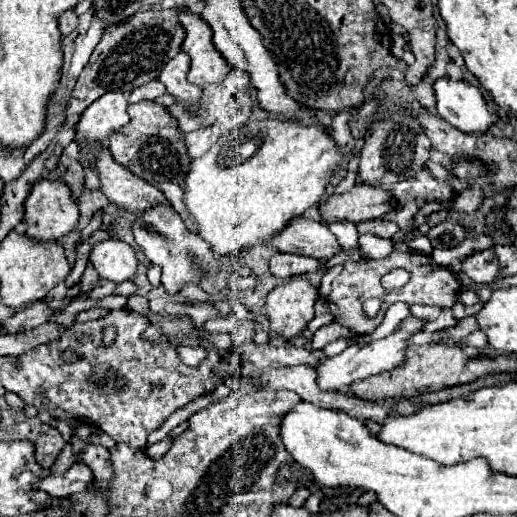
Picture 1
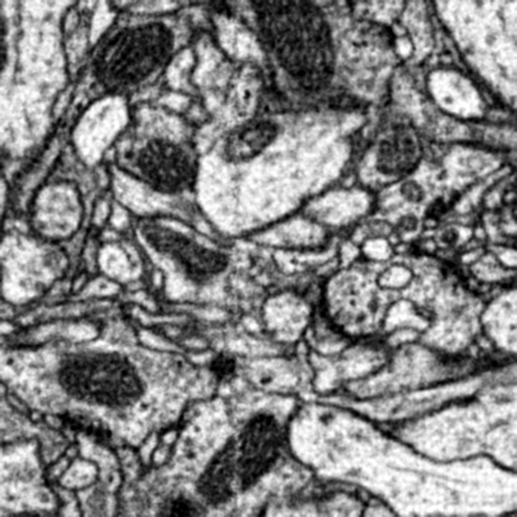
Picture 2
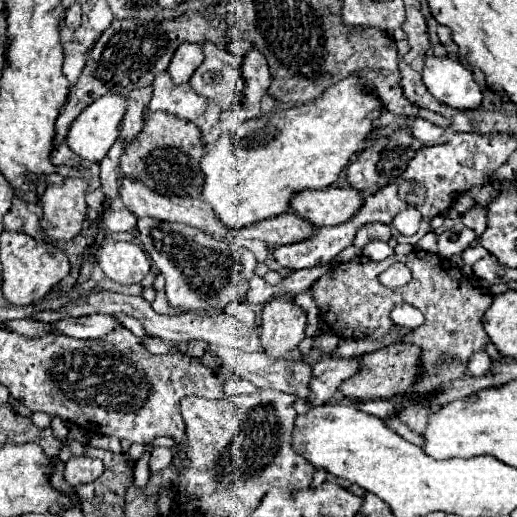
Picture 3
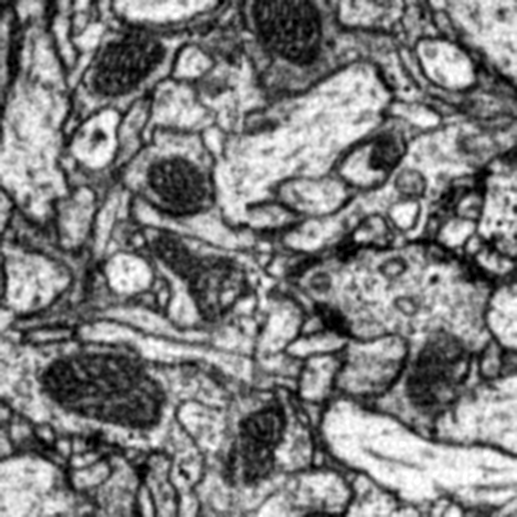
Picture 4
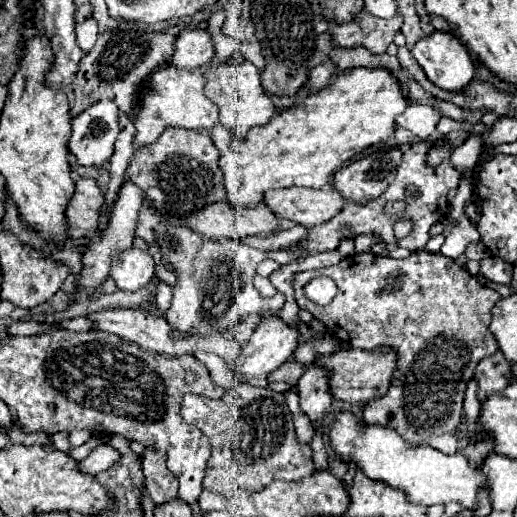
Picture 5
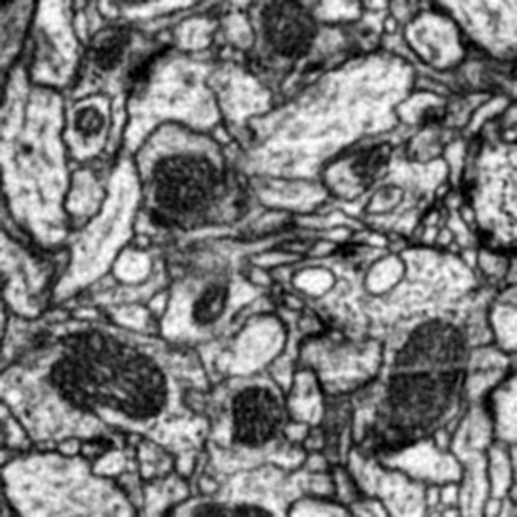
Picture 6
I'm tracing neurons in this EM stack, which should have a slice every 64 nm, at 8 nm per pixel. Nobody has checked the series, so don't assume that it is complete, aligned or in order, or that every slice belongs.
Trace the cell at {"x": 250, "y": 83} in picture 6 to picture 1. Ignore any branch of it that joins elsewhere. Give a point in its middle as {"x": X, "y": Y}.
{"x": 208, "y": 67}

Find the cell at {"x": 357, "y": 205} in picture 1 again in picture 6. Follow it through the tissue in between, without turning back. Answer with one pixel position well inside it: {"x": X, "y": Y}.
{"x": 299, "y": 197}

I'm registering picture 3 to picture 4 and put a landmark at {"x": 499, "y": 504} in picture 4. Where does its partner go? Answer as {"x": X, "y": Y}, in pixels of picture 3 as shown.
{"x": 500, "y": 513}

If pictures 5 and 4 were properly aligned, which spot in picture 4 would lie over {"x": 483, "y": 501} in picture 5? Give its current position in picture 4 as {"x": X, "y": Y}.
{"x": 482, "y": 492}

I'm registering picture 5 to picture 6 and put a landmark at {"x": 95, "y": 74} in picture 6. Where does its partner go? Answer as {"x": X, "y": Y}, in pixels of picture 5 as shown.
{"x": 101, "y": 83}

